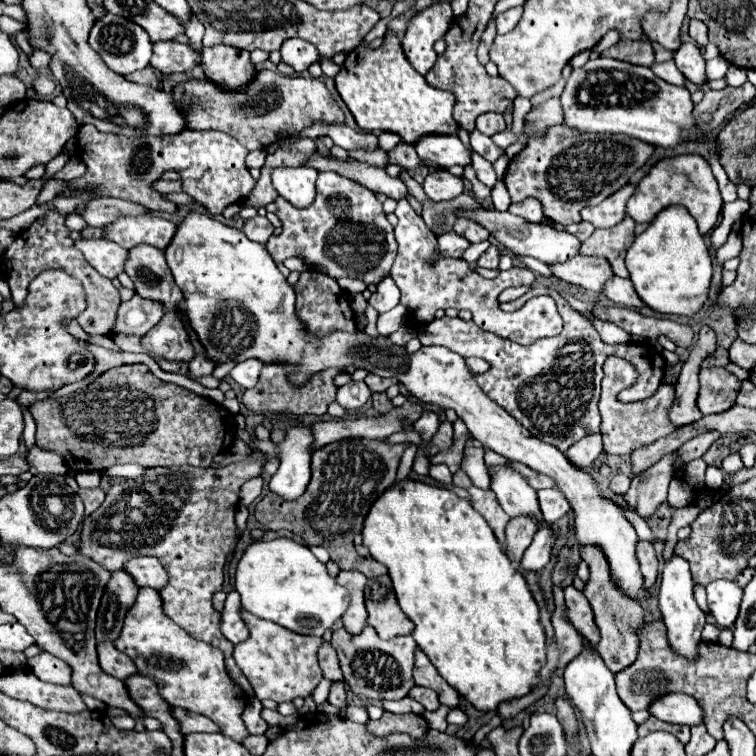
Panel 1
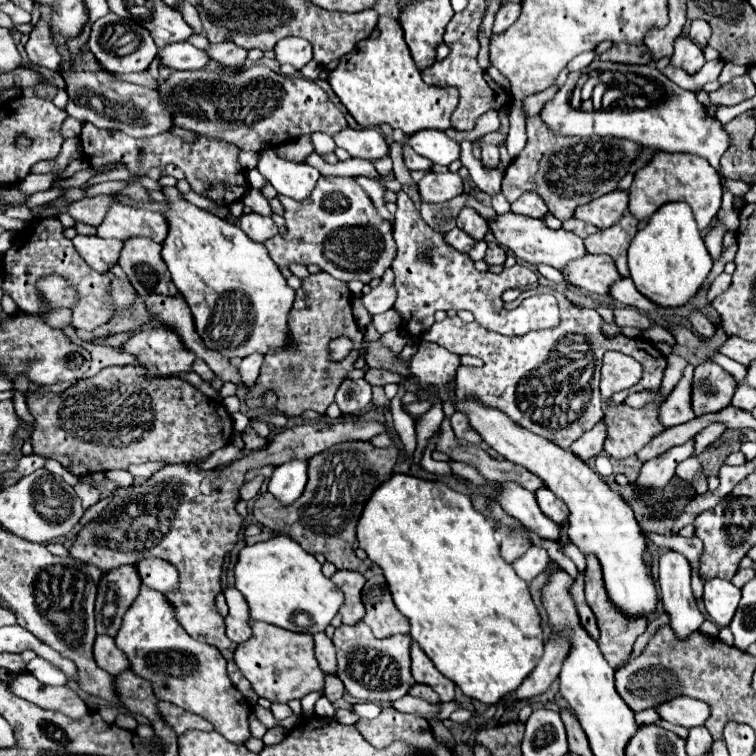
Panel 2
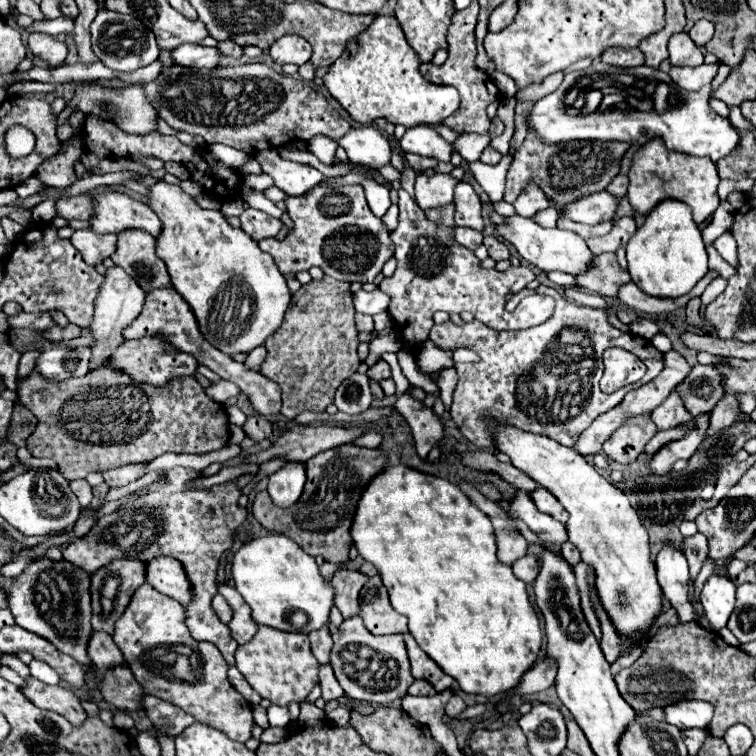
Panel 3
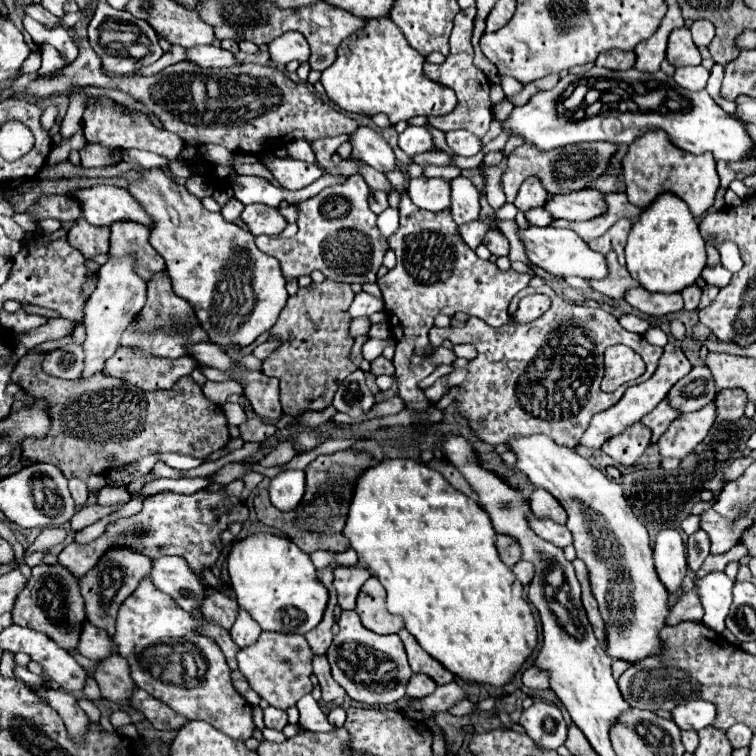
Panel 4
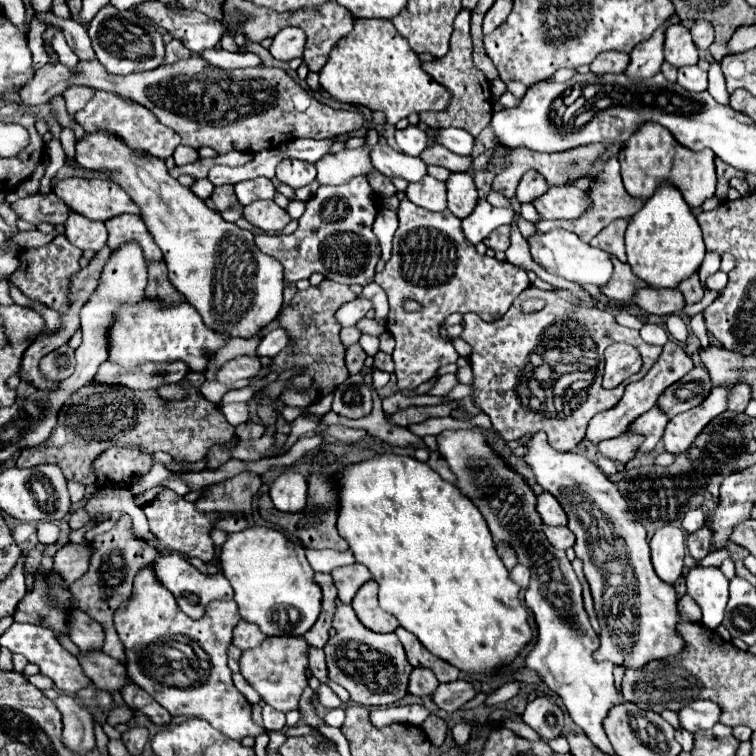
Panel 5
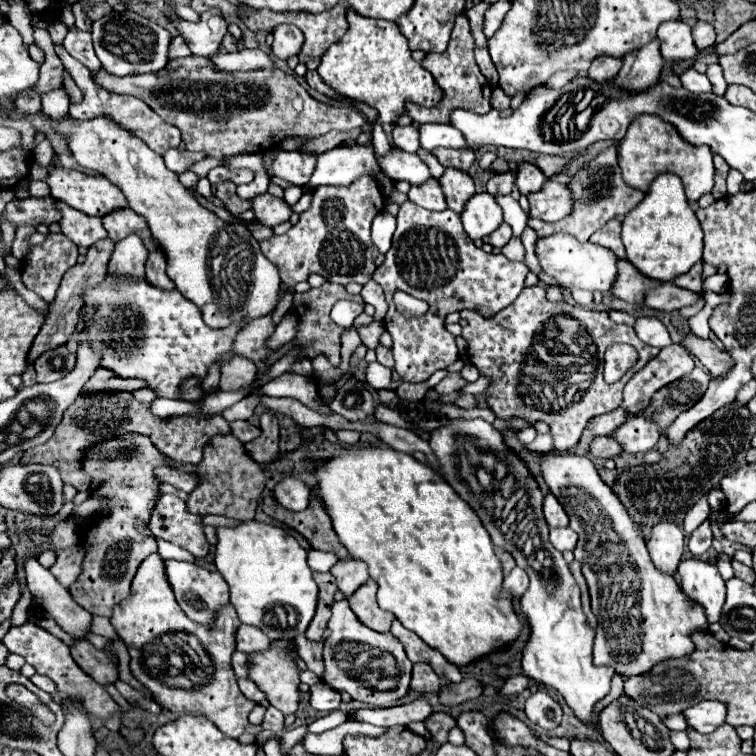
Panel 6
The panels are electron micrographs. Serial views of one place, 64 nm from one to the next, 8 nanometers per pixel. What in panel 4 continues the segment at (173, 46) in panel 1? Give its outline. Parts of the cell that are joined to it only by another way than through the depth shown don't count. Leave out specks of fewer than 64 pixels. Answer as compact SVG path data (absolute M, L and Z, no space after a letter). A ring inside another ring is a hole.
M204 46L204 48L188 48L186 50L186 60L200 64L202 68L226 68L236 64L234 54L230 54L224 48L216 46Z

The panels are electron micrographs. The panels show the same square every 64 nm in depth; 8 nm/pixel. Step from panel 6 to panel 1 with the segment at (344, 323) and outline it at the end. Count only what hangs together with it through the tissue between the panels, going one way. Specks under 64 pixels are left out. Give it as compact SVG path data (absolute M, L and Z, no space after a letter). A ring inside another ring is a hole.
M386 276L386 278L378 284L376 292L374 292L372 298L368 300L368 304L374 306L378 312L388 312L388 310L392 310L394 306L398 306L398 302L400 302L400 290L398 290L398 286L394 284L394 280L392 280L390 276Z

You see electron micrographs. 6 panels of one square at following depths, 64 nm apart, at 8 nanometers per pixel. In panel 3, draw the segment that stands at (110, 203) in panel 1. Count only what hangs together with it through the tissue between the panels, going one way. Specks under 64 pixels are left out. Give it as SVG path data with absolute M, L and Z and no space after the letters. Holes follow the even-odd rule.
M82 194L68 200L58 200L58 214L66 220L90 220L94 216L94 198L90 194Z

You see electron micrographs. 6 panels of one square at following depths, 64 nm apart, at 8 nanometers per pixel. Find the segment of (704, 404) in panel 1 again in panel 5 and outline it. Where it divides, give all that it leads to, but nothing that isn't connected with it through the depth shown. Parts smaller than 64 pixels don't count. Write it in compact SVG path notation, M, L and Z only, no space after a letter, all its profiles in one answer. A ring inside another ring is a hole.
M692 368L688 376L672 384L658 400L658 408L668 412L668 418L674 418L680 412L688 412L700 406L708 392L712 390L712 380L706 368Z

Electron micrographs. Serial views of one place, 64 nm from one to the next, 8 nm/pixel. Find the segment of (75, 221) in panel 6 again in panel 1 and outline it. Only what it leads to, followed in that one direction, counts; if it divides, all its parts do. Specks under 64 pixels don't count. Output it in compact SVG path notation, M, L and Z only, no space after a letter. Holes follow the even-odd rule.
M80 240L76 242L76 248L102 276L114 280L124 272L124 260L128 258L128 252L122 246L110 240Z

